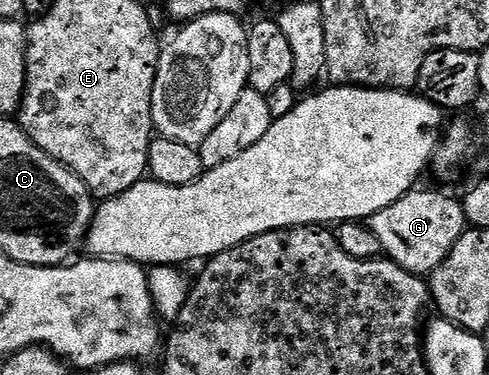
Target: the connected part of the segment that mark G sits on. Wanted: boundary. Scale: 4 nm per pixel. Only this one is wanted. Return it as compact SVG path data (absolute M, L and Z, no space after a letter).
M413 190L406 193L398 202L378 210L368 217L366 223L384 247L384 256L393 260L402 270L416 276L427 277L454 250L458 238L469 227L464 213L464 205L459 199L447 196L444 192L420 192Z

